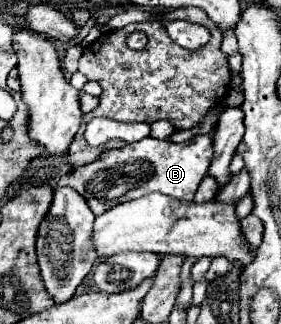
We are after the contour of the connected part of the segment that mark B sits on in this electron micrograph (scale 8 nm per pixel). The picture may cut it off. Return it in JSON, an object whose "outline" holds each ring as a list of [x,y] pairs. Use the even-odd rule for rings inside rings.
{"outline":[[[213,131],[205,135],[197,135],[185,143],[145,137],[137,143],[125,145],[123,149],[105,151],[93,163],[73,169],[73,175],[61,177],[59,185],[69,185],[75,191],[79,191],[87,199],[95,215],[101,215],[103,211],[123,201],[139,199],[153,191],[159,191],[163,195],[181,201],[193,201],[193,195],[201,179],[207,175],[211,159],[213,159]]]}

